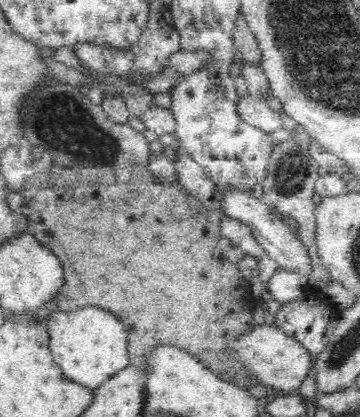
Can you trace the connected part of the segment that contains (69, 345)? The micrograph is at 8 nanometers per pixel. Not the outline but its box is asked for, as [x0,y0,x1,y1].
[44,308,130,391]

